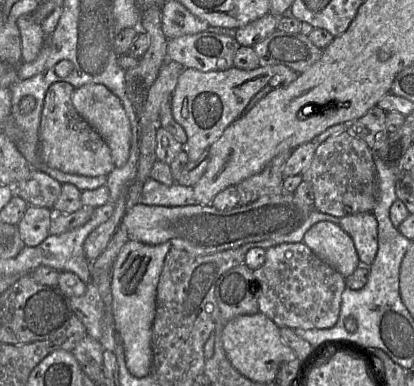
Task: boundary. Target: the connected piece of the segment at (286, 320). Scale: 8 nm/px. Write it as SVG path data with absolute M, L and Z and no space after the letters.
M303 242L282 243L266 249L265 262L253 271L259 284L259 312L279 328L329 329L338 321L345 278L319 259Z

